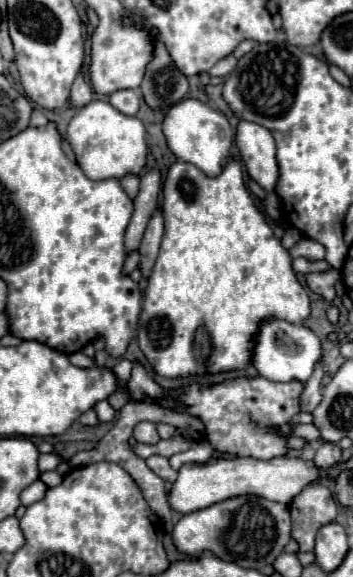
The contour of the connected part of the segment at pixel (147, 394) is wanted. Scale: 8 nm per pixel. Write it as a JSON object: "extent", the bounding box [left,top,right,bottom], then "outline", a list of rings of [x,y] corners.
{"extent":[126,359,165,401],"outline":[[[139,359],[133,361],[131,377],[126,385],[130,396],[136,401],[153,401],[153,399],[159,399],[165,395],[165,391],[147,375],[147,371]]]}

